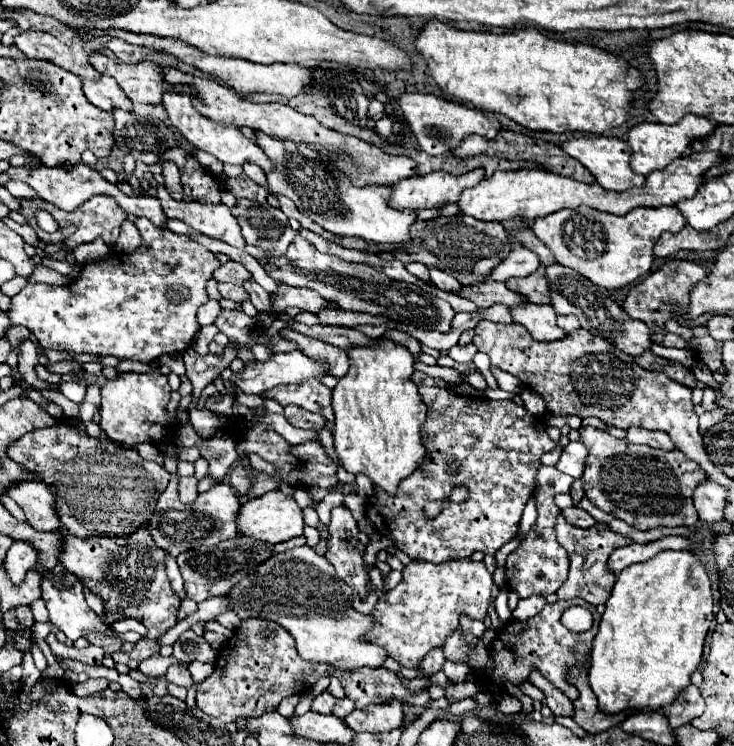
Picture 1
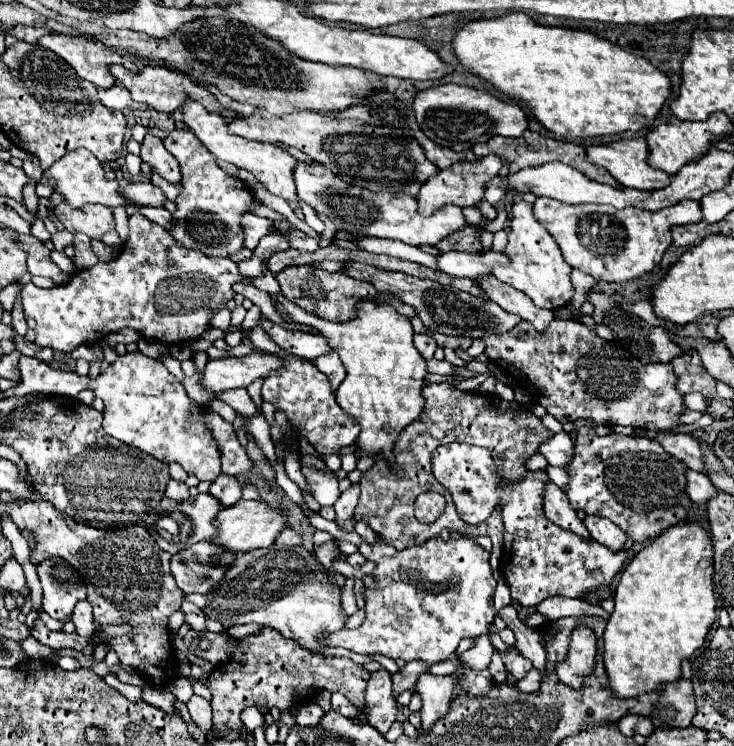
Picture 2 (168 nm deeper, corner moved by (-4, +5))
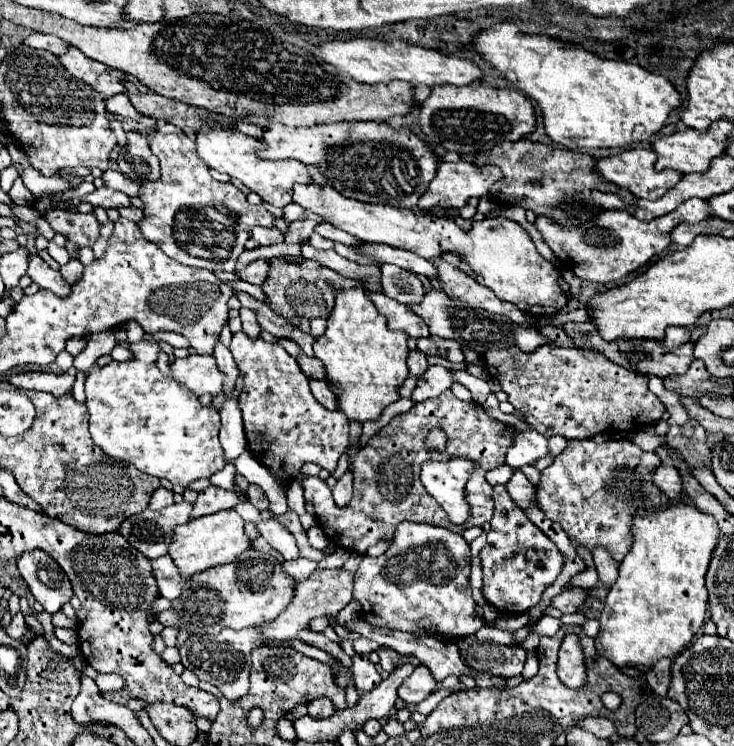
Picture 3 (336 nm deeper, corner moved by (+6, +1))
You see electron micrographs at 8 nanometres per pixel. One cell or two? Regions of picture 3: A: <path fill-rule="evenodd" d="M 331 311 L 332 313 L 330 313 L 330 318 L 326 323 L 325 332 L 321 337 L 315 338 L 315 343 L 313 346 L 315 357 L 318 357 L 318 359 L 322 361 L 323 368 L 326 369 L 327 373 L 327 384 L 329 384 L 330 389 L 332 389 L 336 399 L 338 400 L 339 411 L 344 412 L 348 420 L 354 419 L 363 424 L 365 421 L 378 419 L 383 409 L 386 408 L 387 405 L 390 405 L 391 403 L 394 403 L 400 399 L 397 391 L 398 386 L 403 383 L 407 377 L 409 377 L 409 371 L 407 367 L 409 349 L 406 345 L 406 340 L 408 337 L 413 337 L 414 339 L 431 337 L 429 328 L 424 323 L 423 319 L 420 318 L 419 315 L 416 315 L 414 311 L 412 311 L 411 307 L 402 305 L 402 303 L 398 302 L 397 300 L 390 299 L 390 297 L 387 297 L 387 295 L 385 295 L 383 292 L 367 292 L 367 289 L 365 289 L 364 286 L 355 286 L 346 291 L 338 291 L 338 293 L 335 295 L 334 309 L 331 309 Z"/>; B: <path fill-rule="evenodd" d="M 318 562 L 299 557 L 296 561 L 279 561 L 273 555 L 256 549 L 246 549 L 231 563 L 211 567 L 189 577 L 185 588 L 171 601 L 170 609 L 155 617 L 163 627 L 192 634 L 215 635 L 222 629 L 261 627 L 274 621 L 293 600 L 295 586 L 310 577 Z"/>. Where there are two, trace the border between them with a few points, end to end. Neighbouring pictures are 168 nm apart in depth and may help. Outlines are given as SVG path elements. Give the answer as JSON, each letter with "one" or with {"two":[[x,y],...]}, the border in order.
{"A":{"two":[[367,292],[376,309],[386,319],[387,325],[391,329],[403,331],[408,336]]},"B":{"two":[[281,561],[280,567],[297,583]]}}

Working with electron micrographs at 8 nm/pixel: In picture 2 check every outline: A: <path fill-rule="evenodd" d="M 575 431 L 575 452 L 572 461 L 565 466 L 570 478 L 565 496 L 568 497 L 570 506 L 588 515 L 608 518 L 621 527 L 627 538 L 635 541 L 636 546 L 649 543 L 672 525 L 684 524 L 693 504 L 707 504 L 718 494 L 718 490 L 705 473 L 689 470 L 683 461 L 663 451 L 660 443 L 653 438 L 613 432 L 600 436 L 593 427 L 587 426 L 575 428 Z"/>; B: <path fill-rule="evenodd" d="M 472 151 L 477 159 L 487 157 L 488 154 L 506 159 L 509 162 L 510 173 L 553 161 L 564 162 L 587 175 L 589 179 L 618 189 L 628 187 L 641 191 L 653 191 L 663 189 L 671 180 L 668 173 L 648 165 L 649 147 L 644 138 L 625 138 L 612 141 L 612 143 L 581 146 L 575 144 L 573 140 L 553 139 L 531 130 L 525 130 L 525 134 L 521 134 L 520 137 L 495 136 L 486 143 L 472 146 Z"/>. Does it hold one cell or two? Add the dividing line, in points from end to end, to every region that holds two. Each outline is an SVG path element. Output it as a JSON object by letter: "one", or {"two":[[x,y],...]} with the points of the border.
{"A":{"two":[[688,469],[685,475],[685,491],[693,503]]},"B":{"two":[[585,146],[585,158],[601,166],[621,187]]}}

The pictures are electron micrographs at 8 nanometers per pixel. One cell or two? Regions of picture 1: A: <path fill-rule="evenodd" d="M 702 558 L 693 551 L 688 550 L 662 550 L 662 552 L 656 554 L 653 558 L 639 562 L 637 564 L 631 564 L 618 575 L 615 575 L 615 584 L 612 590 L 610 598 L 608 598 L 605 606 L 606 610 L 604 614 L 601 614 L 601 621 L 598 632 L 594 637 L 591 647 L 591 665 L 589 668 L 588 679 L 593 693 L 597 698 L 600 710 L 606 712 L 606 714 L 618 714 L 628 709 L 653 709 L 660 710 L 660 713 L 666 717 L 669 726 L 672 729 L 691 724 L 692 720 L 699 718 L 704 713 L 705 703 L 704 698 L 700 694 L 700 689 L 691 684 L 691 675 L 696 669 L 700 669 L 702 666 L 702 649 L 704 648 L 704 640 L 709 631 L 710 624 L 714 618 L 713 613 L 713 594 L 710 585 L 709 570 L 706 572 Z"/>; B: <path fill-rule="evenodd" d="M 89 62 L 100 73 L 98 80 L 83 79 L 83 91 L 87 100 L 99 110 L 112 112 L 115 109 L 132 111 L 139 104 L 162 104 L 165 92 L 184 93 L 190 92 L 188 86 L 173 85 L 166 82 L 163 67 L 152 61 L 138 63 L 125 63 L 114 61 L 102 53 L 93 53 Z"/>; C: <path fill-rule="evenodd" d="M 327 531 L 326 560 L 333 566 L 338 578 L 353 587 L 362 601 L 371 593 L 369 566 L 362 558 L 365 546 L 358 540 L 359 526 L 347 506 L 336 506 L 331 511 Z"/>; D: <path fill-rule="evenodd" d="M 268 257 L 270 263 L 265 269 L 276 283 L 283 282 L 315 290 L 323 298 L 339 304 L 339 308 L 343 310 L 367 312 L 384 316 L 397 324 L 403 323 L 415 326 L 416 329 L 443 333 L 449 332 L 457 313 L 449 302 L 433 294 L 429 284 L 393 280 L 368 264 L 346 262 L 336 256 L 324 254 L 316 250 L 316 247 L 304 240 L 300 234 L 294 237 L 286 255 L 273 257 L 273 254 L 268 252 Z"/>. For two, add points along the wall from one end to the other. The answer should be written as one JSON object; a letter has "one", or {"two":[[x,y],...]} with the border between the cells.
{"A":{"two":[[690,683],[675,697],[660,709]]},"B":{"two":[[101,75],[109,75],[135,104]]},"C":"one","D":"one"}

